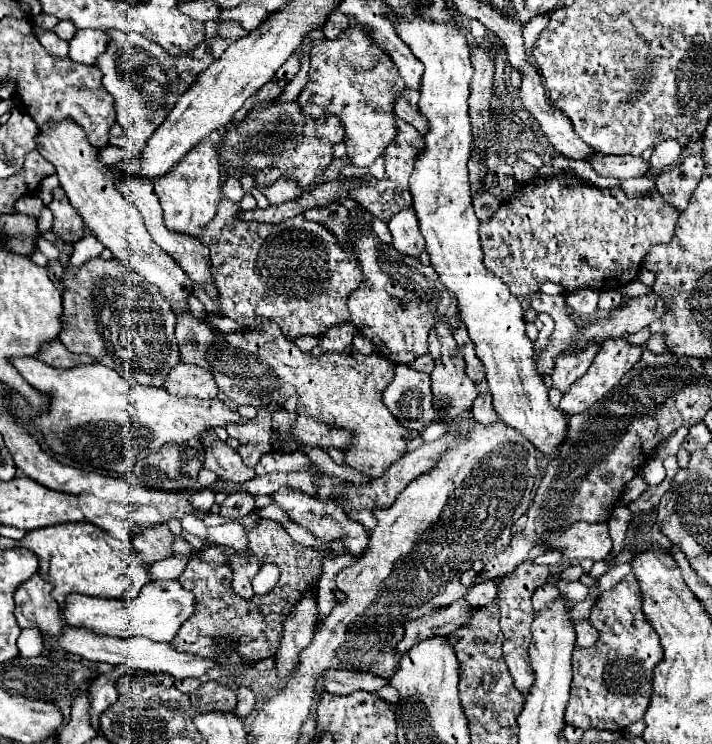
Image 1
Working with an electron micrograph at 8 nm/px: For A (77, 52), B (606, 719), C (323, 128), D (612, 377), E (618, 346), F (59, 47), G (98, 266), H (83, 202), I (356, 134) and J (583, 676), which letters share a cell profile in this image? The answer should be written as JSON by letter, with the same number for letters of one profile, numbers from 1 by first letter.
{"A":1,"B":2,"C":3,"D":4,"E":4,"F":5,"G":6,"H":7,"I":8,"J":2}

